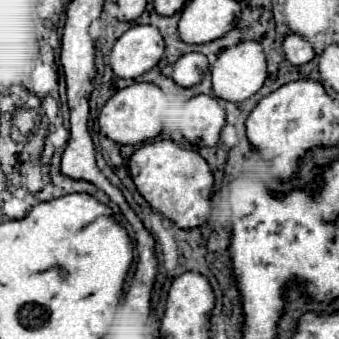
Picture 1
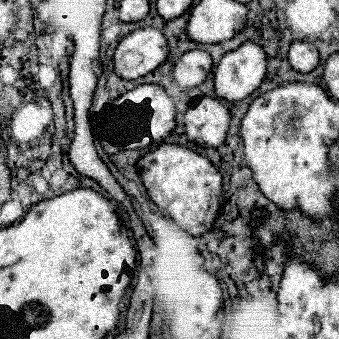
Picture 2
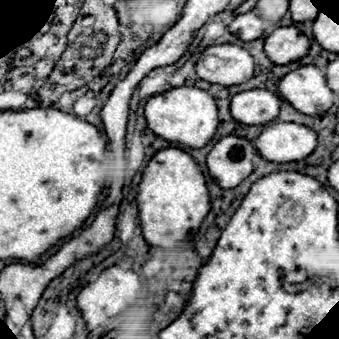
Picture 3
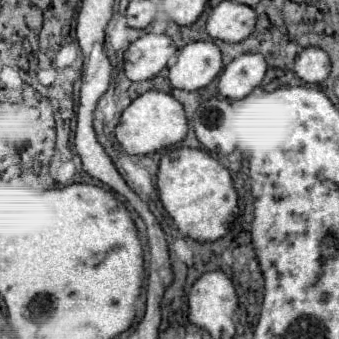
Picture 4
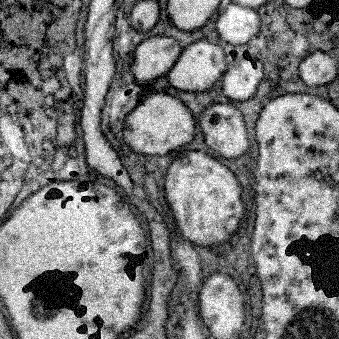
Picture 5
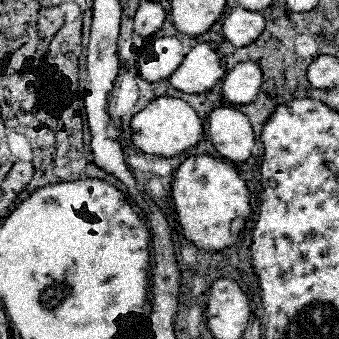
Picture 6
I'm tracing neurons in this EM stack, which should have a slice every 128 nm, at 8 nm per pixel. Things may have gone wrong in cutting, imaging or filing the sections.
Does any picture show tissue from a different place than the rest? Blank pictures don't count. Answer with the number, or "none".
none

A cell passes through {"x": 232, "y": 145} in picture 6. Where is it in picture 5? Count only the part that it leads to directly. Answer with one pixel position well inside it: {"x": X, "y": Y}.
{"x": 223, "y": 128}

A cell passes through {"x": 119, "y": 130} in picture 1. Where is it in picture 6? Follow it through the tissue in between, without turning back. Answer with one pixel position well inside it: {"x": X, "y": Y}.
{"x": 167, "y": 127}

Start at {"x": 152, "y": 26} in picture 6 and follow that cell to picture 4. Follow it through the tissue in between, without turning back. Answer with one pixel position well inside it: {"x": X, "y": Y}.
{"x": 141, "y": 11}

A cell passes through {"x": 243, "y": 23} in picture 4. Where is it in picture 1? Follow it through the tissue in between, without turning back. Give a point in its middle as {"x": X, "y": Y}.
{"x": 210, "y": 16}

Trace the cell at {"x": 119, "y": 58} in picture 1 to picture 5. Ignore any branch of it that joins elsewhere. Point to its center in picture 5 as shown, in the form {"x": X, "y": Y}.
{"x": 152, "y": 60}

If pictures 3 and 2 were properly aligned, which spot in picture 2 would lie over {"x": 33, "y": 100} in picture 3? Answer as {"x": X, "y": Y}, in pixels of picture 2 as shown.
{"x": 20, "y": 204}

